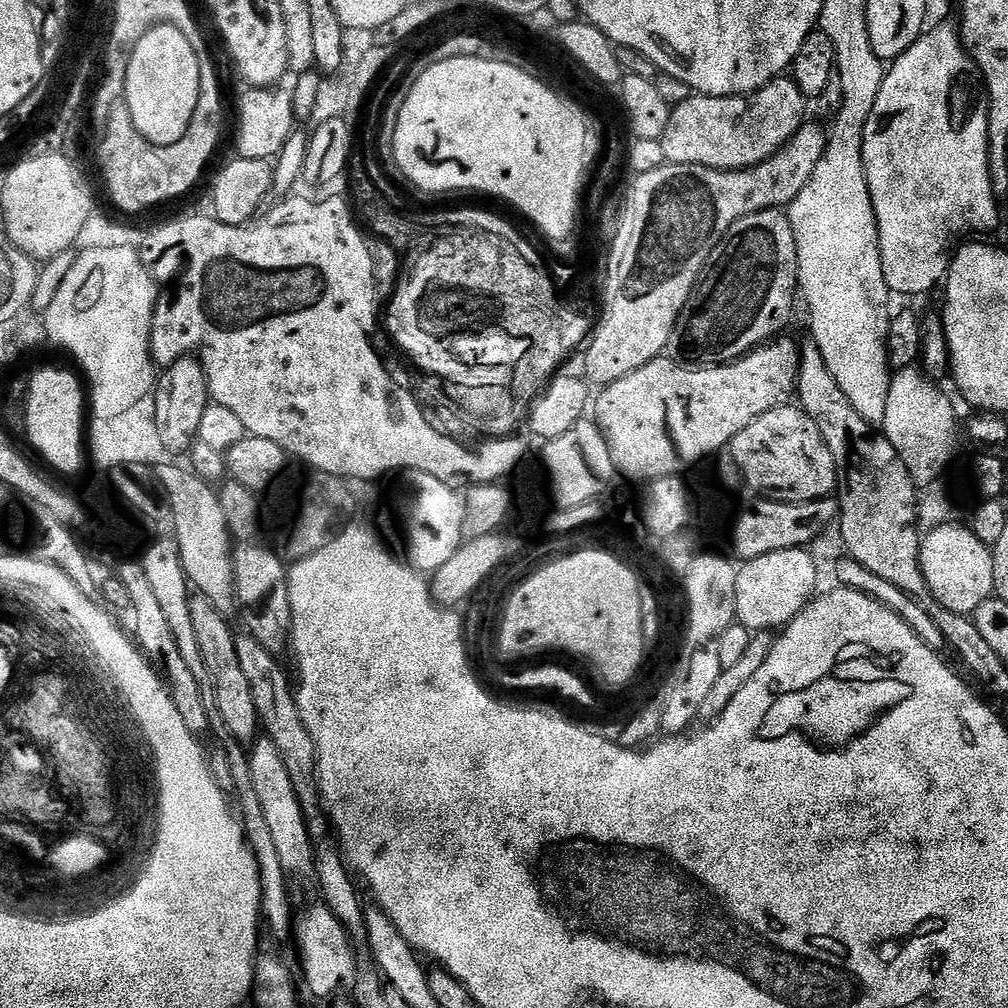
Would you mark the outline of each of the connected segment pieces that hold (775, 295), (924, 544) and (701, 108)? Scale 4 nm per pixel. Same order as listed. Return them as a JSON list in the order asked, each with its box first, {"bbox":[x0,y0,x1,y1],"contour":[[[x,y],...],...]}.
[{"bbox":[683,208,798,366],"contour":[[[767,208],[761,212],[750,214],[746,218],[742,218],[738,222],[734,222],[734,226],[724,236],[724,241],[716,247],[716,251],[712,254],[712,259],[696,289],[692,293],[692,299],[688,302],[687,320],[683,325],[684,328],[684,348],[693,356],[693,361],[699,362],[704,366],[719,366],[721,364],[731,364],[734,360],[739,360],[741,356],[747,356],[753,348],[759,348],[762,344],[775,341],[781,335],[780,332],[792,320],[792,303],[798,300],[798,254],[796,253],[796,239],[794,238],[794,230],[792,223],[788,220],[787,211],[778,208]]]},{"bbox":[920,522,996,616],"contour":[[[949,522],[934,530],[933,533],[925,535],[920,541],[920,565],[922,574],[926,578],[926,586],[930,586],[932,600],[946,610],[950,610],[959,616],[972,616],[982,606],[982,602],[993,599],[996,591],[994,582],[994,558],[992,548],[978,534],[974,534],[971,527],[964,528],[956,522]]]},{"bbox":[658,78,809,172],"contour":[[[777,78],[759,92],[746,96],[702,96],[694,94],[686,102],[675,105],[670,114],[670,126],[658,142],[664,151],[665,161],[682,166],[706,166],[723,172],[737,172],[766,162],[778,150],[782,150],[794,134],[806,123],[809,101],[795,79]]]}]

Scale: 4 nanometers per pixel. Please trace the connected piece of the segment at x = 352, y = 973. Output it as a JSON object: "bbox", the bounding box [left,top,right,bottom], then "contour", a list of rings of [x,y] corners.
{"bbox":[294,902,358,1000],"contour":[[[323,902],[312,904],[304,913],[297,915],[294,920],[294,941],[300,947],[300,962],[304,966],[304,978],[308,982],[308,988],[320,1000],[328,1000],[336,996],[340,988],[351,989],[358,979],[356,973],[356,948],[352,945],[349,929],[338,920]]]}

